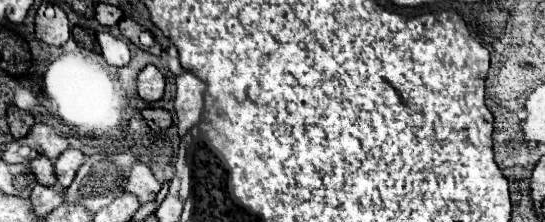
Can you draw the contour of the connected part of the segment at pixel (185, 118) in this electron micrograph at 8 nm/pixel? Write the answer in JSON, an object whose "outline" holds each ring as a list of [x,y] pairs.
{"outline":[[[184,70],[182,74],[176,76],[176,98],[174,98],[174,110],[178,116],[178,130],[180,134],[186,134],[198,120],[202,114],[202,106],[204,106],[204,90],[206,84],[196,78],[192,72]]]}

